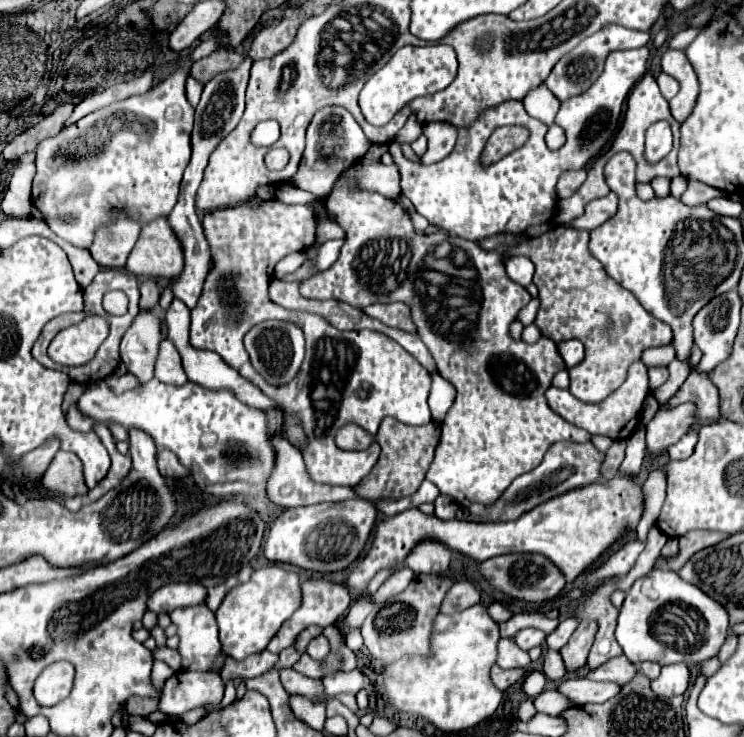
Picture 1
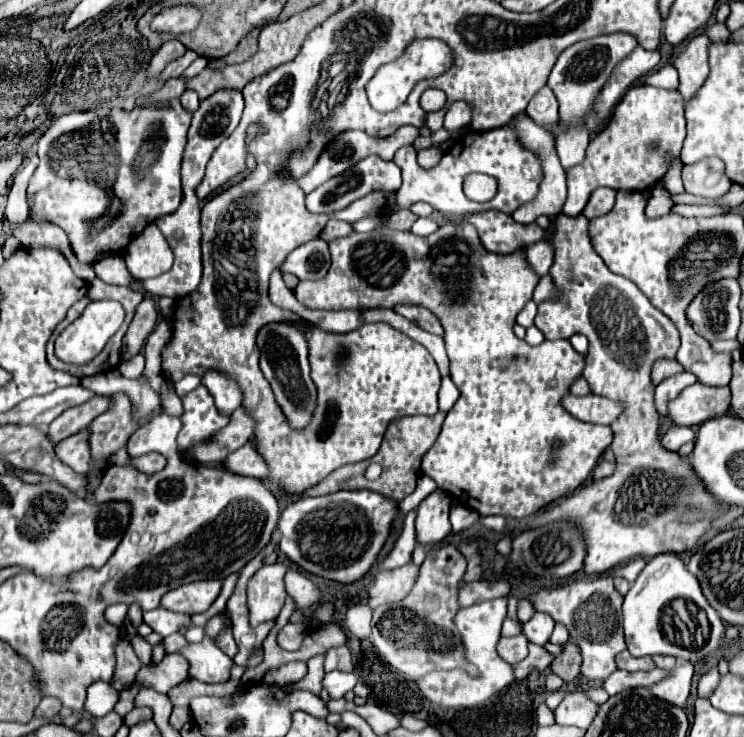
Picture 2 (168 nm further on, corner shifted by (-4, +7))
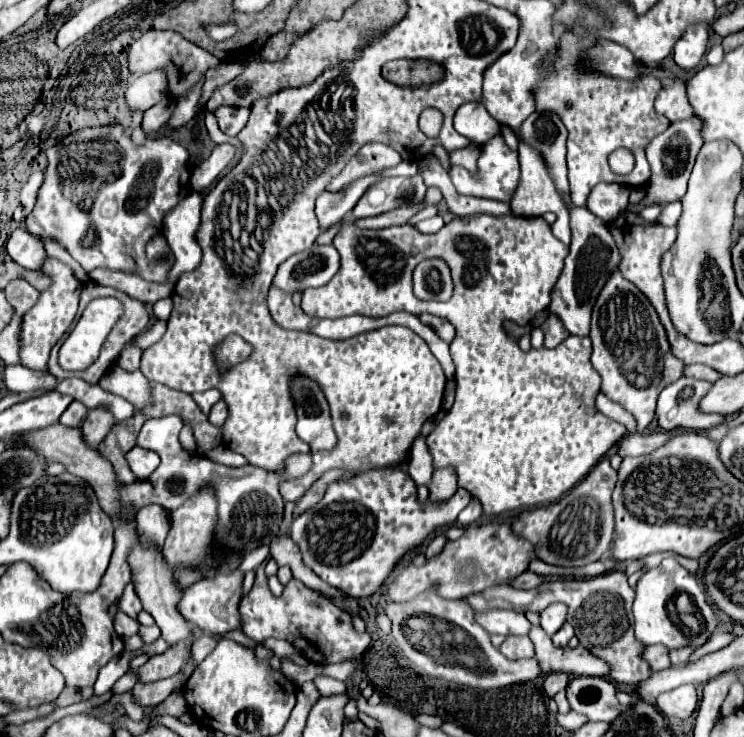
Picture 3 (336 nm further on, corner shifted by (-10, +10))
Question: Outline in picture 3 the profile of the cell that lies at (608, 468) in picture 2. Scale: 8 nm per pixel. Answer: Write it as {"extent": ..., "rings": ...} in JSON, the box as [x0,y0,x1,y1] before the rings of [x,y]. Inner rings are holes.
{"extent":[512,458,616,566],"rings":[[[602,458],[592,472],[574,486],[556,504],[538,506],[524,510],[512,530],[536,546],[538,558],[556,566],[586,566],[600,560],[612,544],[614,534],[614,512],[612,512],[612,490],[616,484],[616,470],[610,466],[608,458]]]}

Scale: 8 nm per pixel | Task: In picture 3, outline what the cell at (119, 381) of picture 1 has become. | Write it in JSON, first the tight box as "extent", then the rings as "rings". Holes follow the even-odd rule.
{"extent":[60,400,88,426],"rings":[[[74,400],[74,402],[66,408],[66,412],[62,414],[60,424],[64,424],[64,426],[80,426],[82,420],[86,418],[86,414],[88,414],[88,408],[86,408],[82,402]]]}

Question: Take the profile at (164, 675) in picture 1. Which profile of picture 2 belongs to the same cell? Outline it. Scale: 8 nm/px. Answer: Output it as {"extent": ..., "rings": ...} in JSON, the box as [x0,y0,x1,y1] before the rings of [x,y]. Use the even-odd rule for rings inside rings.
{"extent":[136,653,188,693],"rings":[[[170,653],[156,665],[142,665],[136,673],[136,685],[142,689],[154,689],[158,693],[168,693],[172,687],[188,679],[188,663],[182,655]]]}

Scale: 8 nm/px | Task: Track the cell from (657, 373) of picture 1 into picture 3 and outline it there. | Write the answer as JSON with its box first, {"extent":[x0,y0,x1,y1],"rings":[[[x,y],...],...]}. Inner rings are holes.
{"extent":[656,376,726,430],"rings":[[[682,376],[678,382],[668,384],[656,404],[656,420],[662,430],[710,430],[722,422],[726,422],[726,416],[720,414],[704,414],[698,412],[700,400],[708,394],[708,388],[712,388],[706,380],[694,380]]]}

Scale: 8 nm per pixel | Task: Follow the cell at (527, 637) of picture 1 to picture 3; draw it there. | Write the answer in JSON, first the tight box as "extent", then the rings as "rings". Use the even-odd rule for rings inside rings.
{"extent":[540,602,568,636],"rings":[[[560,602],[550,604],[546,610],[542,610],[542,614],[540,614],[540,624],[542,624],[542,628],[552,636],[552,634],[556,634],[556,632],[562,628],[562,624],[566,622],[566,614],[568,614],[568,606],[566,606],[566,604],[560,604]]]}

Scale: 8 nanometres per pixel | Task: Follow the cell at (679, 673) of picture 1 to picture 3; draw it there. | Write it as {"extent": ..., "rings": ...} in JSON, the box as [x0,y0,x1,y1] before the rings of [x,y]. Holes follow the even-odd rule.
{"extent":[656,684,698,720],"rings":[[[684,684],[680,688],[674,688],[670,692],[664,692],[656,698],[658,708],[664,716],[674,720],[686,720],[694,714],[698,704],[698,694],[692,684]]]}

